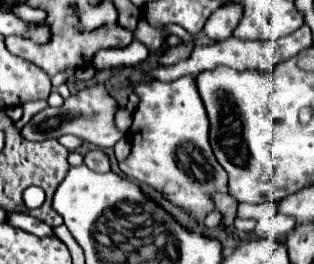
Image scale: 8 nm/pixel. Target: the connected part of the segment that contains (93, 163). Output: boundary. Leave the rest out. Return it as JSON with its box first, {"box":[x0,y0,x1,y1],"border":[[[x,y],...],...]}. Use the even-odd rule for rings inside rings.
{"box":[84,150,110,172],"border":[[[92,150],[84,156],[84,164],[88,168],[92,168],[94,172],[108,172],[110,170],[110,162],[108,156],[102,150]]]}

